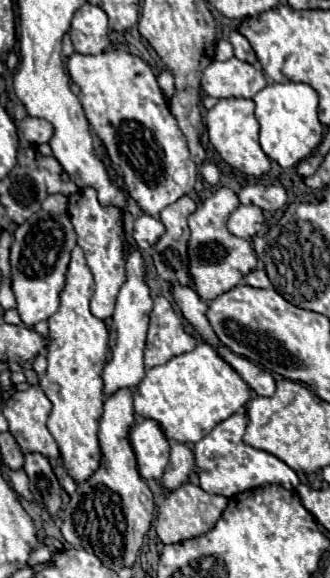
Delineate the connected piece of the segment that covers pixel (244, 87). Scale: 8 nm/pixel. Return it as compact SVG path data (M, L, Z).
M231 57L227 61L213 61L201 79L201 87L207 95L215 99L227 97L253 97L267 85L261 69L251 63Z

